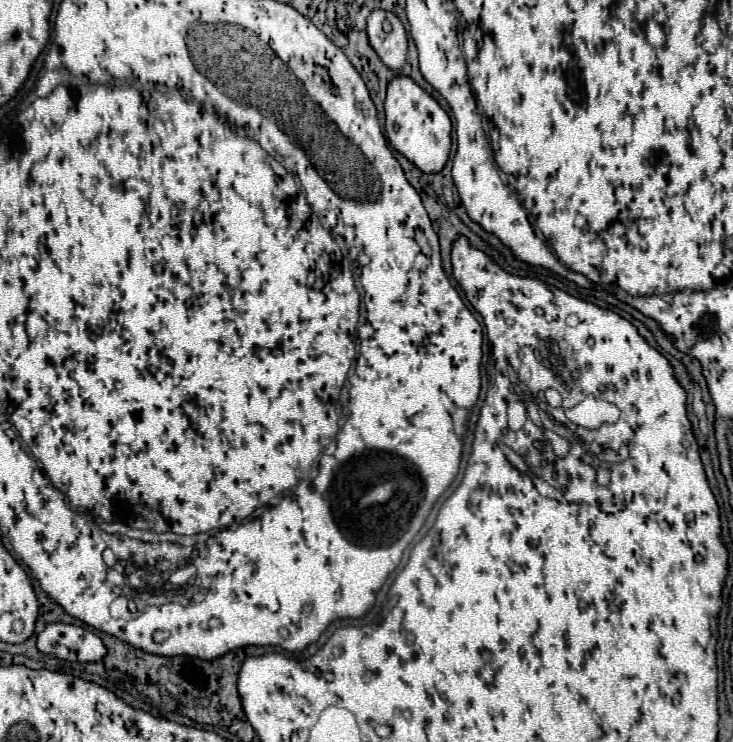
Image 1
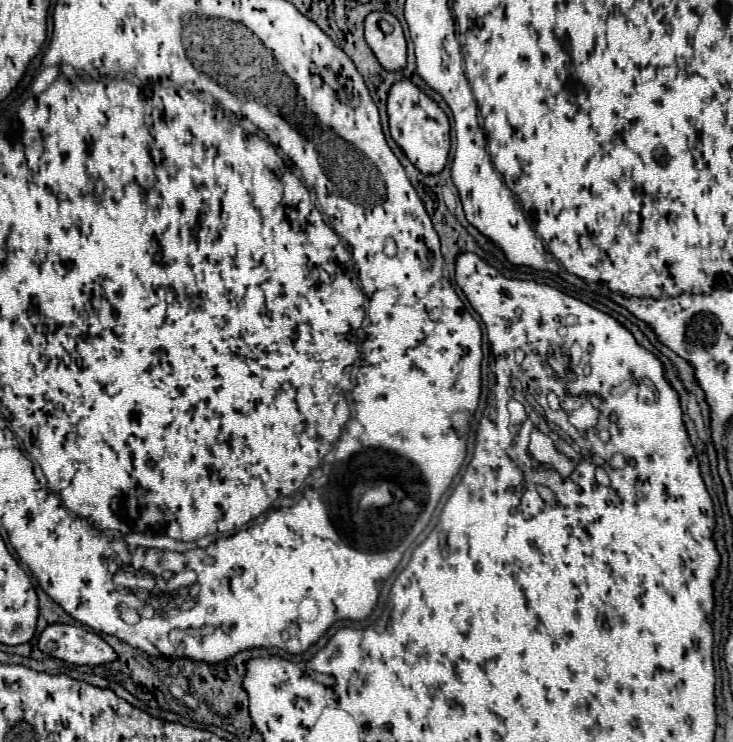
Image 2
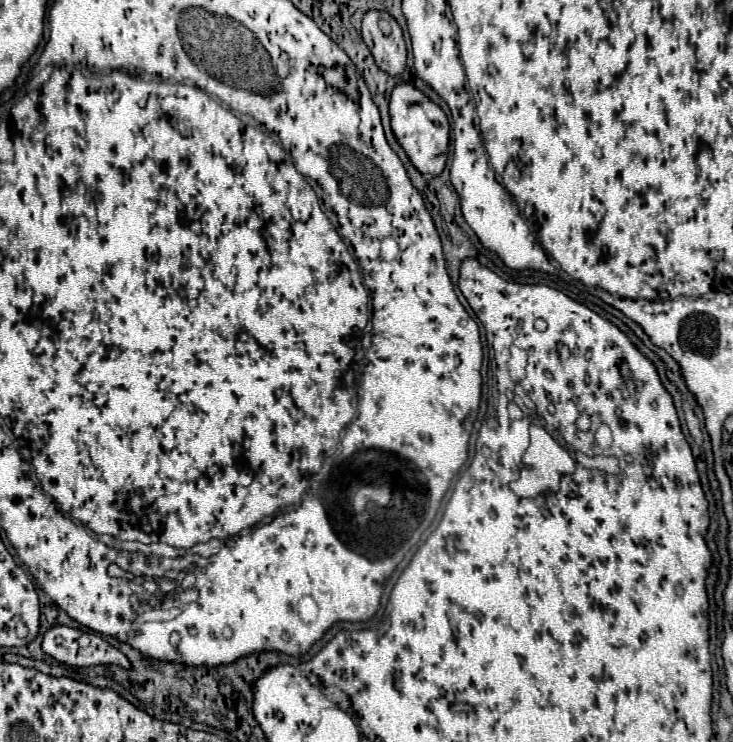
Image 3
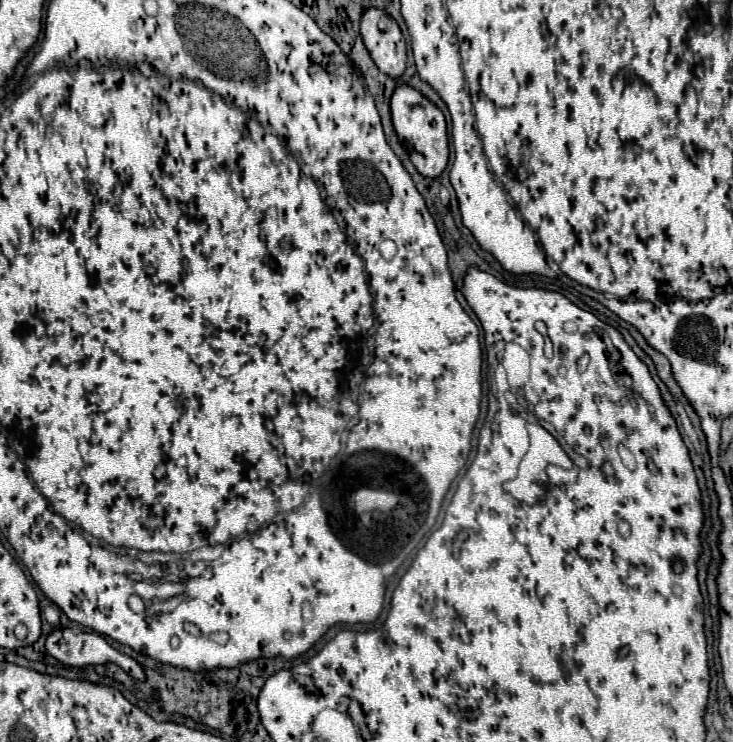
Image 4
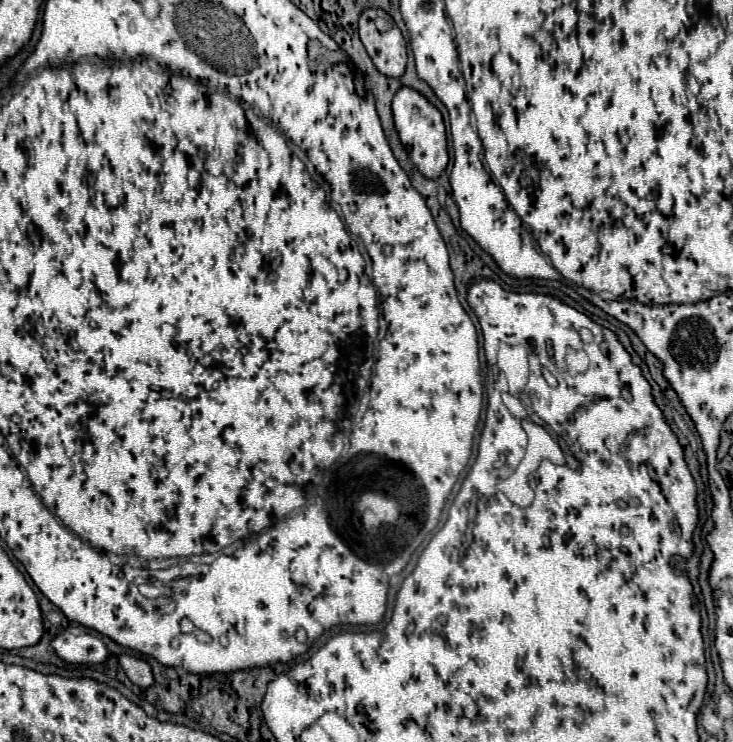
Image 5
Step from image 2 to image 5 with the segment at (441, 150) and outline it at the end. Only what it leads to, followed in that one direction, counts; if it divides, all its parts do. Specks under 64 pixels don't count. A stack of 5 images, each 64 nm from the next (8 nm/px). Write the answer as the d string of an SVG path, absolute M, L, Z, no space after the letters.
M408 86L396 92L392 102L392 112L394 112L394 122L396 122L400 142L408 150L414 166L426 178L438 178L448 164L448 144L446 144L446 128L444 128L442 114L420 92Z

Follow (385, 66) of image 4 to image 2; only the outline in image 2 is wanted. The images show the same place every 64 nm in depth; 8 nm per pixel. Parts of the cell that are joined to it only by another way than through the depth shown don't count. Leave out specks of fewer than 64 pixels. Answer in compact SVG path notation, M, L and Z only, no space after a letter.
M370 12L364 20L364 38L384 70L400 72L406 66L404 32L390 12Z

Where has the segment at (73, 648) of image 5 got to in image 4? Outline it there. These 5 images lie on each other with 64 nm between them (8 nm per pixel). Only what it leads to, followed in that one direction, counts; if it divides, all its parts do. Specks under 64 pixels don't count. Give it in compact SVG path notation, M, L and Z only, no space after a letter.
M70 628L54 630L46 638L46 650L50 656L60 660L62 664L71 667L114 662L118 664L130 678L144 682L146 672L144 668L130 656L114 650L104 636L94 632L76 632Z

